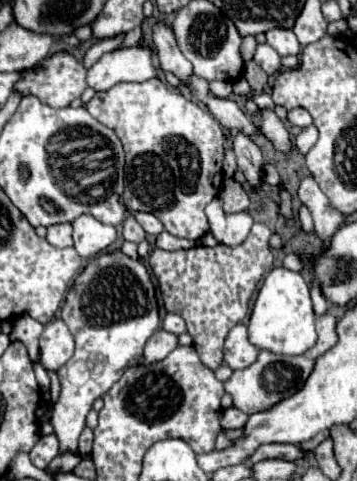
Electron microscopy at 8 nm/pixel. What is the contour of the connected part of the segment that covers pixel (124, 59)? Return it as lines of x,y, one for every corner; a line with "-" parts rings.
145,45
131,49
117,49
105,53
87,73
87,85
95,91
107,91
121,81
147,81
157,77
151,63
151,49

